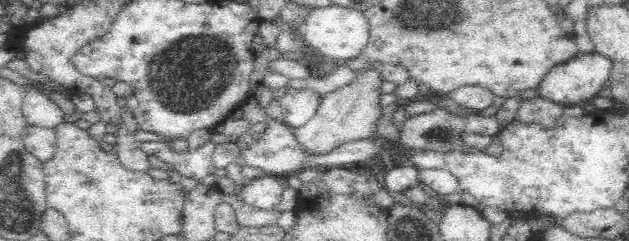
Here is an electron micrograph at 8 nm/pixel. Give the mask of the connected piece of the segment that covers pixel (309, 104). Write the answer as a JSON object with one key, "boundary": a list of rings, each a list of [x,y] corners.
{"boundary":[[[287,88],[280,99],[281,120],[293,128],[305,125],[319,109],[322,96],[311,89]]]}

